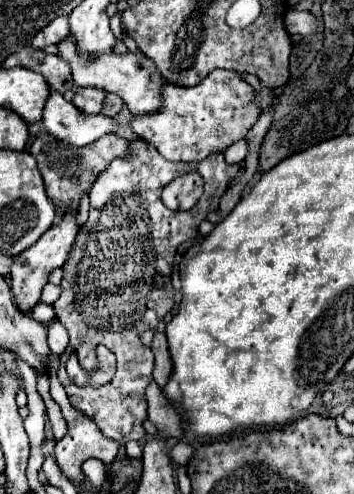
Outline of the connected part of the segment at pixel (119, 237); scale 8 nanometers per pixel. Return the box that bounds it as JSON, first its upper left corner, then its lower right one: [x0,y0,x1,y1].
[53,139,237,445]

